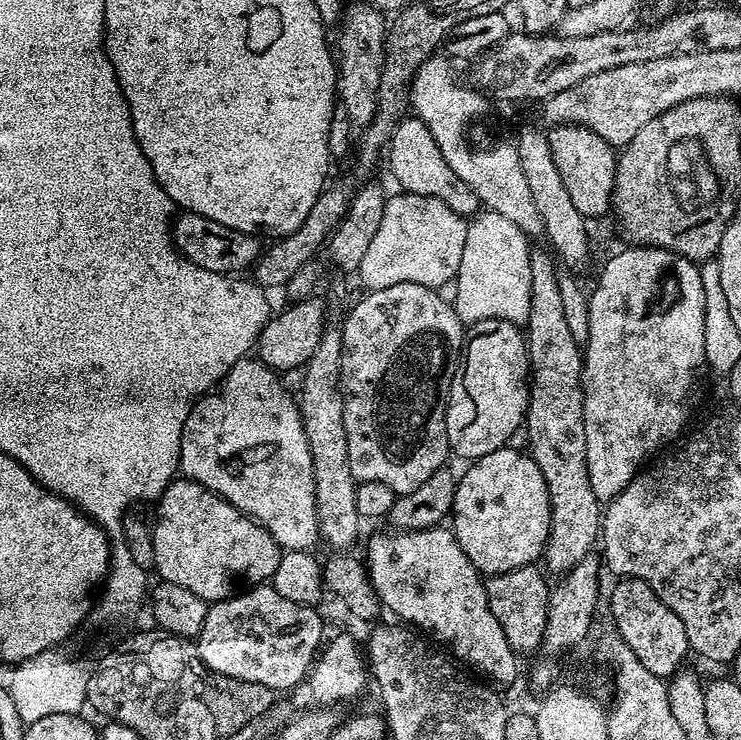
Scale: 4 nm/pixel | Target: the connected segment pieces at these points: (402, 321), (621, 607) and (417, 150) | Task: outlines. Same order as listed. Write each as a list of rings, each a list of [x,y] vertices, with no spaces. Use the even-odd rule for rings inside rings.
[[[398,282],[397,285],[387,286],[386,289],[374,289],[365,291],[365,296],[353,306],[348,312],[348,317],[342,321],[344,333],[342,334],[342,352],[340,362],[340,385],[344,391],[344,421],[346,422],[346,450],[350,450],[350,470],[352,477],[357,480],[365,480],[366,482],[386,482],[386,486],[390,486],[390,490],[394,490],[398,494],[409,492],[410,490],[418,490],[418,486],[422,486],[422,482],[426,482],[426,478],[430,478],[430,474],[441,471],[445,467],[444,464],[450,457],[450,449],[448,446],[448,436],[446,434],[446,406],[448,405],[448,391],[452,385],[452,378],[456,375],[458,361],[462,356],[462,349],[466,344],[466,328],[462,323],[460,316],[451,303],[448,304],[439,296],[441,294],[435,288],[428,288],[426,285],[419,285],[416,282]],[[352,418],[372,418],[372,424],[366,424],[366,434],[364,438],[356,438],[354,430],[360,428],[352,428],[356,424],[352,424]]]
[[[620,578],[612,588],[612,597],[608,600],[608,608],[612,611],[614,630],[634,650],[638,662],[650,670],[650,674],[661,678],[670,678],[680,671],[685,663],[684,655],[689,655],[690,649],[686,638],[686,626],[678,619],[678,614],[646,586],[641,580]]]
[[[415,114],[405,115],[399,120],[392,137],[388,140],[386,149],[386,160],[388,156],[388,168],[392,171],[392,176],[396,179],[396,188],[403,190],[410,195],[433,196],[450,206],[456,214],[472,218],[481,211],[480,199],[446,166],[446,158],[442,158],[442,150],[438,150],[438,142],[434,142],[434,134]]]

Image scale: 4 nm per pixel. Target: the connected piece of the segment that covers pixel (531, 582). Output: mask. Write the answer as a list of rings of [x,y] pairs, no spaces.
[[[527,564],[518,570],[487,577],[484,586],[490,610],[493,611],[494,618],[498,618],[498,626],[502,626],[506,642],[510,642],[510,646],[517,654],[532,652],[535,648],[537,651],[544,643],[550,584],[544,581],[545,573],[540,573],[538,569],[539,567]]]

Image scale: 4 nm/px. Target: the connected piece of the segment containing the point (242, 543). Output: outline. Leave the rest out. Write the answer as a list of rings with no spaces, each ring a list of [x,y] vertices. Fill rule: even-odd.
[[[187,478],[173,479],[160,495],[155,510],[155,571],[160,572],[161,581],[199,592],[203,600],[215,602],[225,600],[241,586],[263,585],[266,578],[271,577],[272,569],[278,566],[282,549],[279,544],[273,544],[272,535],[256,521],[249,520],[245,512],[238,511],[209,488],[200,487],[198,482]]]

